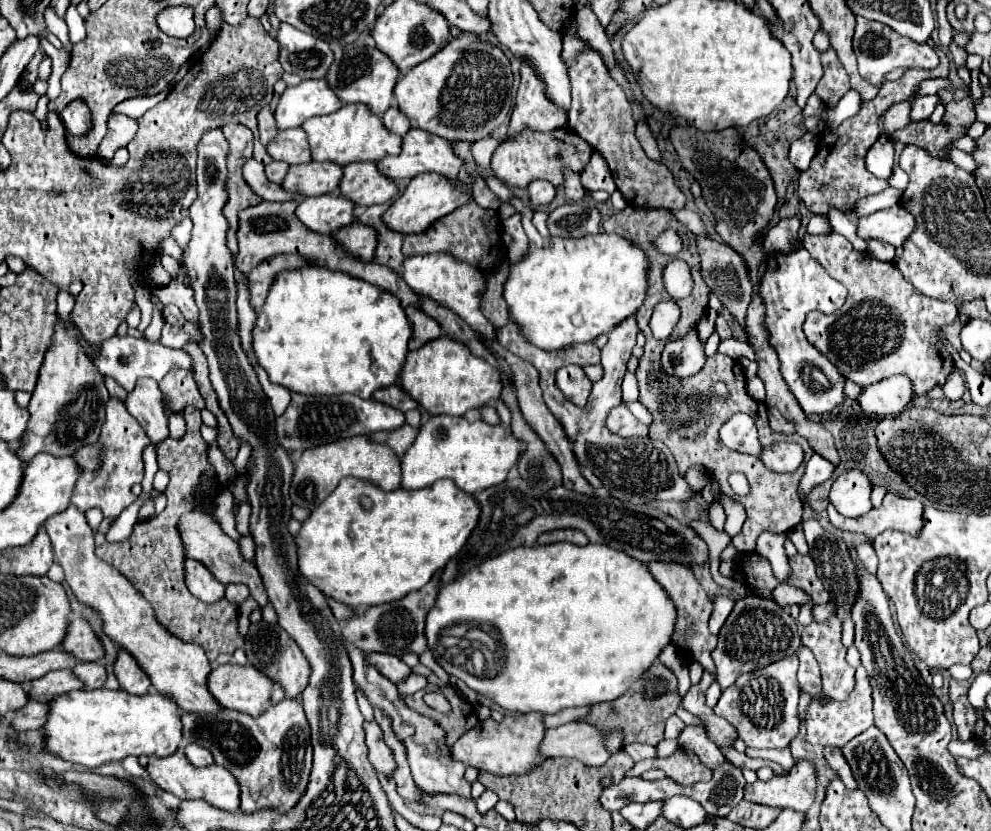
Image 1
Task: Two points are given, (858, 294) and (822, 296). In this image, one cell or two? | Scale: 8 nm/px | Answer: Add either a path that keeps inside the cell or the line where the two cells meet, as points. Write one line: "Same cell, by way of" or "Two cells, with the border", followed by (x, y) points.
Two cells, with the border (813, 258), (837, 282), (847, 287), (848, 296), (843, 306), (835, 313), (829, 315), (819, 311), (808, 313), (803, 326), (804, 331)

